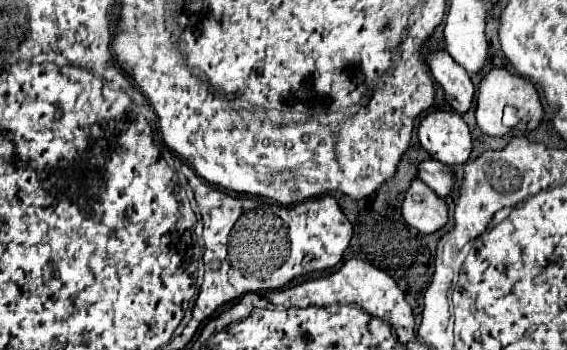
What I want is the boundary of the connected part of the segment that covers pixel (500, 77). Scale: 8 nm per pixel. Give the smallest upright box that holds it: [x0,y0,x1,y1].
[475,67,543,137]

